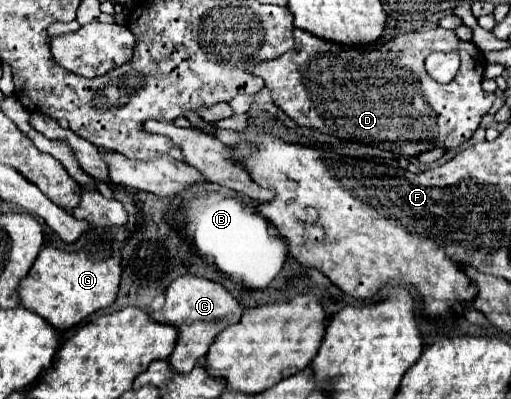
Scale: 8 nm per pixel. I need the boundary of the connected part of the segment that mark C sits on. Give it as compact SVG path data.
M181 275L177 277L165 291L165 305L163 309L151 313L151 317L159 323L171 323L177 327L177 347L173 349L169 363L175 371L191 371L195 363L201 363L209 351L209 345L225 327L237 323L241 319L243 307L241 303L221 285L203 277L195 275Z

